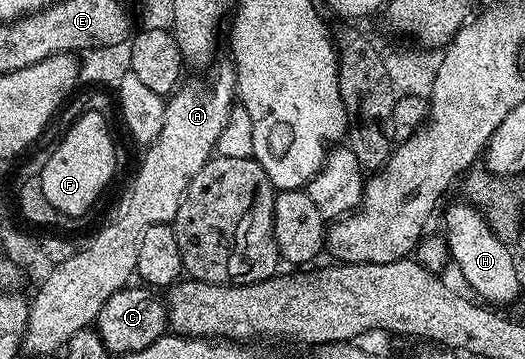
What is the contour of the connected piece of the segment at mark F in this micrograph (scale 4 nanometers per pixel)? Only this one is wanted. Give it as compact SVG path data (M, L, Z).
M85 111L65 131L57 148L45 159L39 168L43 194L59 213L70 217L82 217L97 203L105 186L117 171L117 147L109 132L109 123L97 111Z

